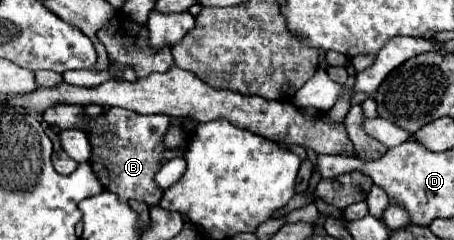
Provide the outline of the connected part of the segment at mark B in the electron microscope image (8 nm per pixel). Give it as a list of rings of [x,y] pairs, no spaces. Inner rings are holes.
[[[55,105],[53,109],[43,113],[43,119],[49,125],[59,129],[81,129],[87,133],[89,143],[93,147],[89,165],[97,175],[103,189],[115,193],[121,201],[143,201],[147,205],[157,205],[163,197],[163,189],[155,183],[155,173],[161,169],[163,159],[163,137],[169,129],[171,117],[167,115],[139,115],[135,111],[111,107],[97,115],[95,119],[85,115],[83,105]],[[109,141],[109,149],[107,143]],[[113,147],[113,149],[111,149]],[[109,157],[111,163],[105,163]]]

